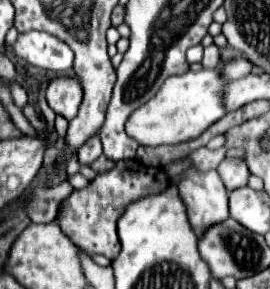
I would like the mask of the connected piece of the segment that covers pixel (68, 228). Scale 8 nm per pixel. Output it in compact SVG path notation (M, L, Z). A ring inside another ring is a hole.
M138 159L118 161L108 173L98 175L86 189L74 189L72 195L62 201L57 220L60 229L78 245L88 257L104 255L114 259L120 253L120 241L116 235L116 221L126 211L130 201L138 201L148 195L156 195L168 187L168 175L162 167L148 167Z

